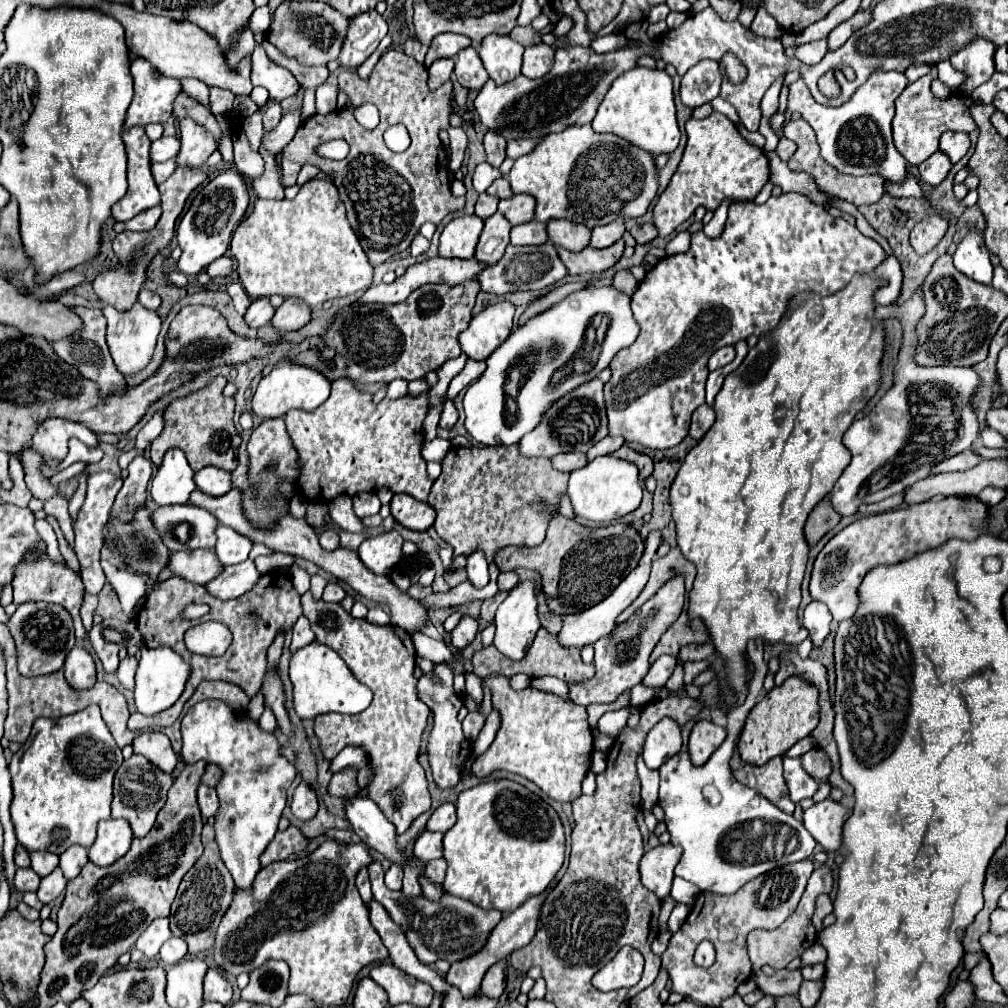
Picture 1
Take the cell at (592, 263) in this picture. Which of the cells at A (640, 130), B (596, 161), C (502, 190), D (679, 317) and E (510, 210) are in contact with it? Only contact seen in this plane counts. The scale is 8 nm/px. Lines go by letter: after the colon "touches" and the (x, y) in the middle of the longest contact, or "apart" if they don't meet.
A: apart
B: apart
C: apart
D: apart
E: apart

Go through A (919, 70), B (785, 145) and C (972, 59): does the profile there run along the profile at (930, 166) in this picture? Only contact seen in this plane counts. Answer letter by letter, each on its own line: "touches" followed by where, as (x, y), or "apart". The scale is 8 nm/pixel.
A: apart
B: apart
C: apart

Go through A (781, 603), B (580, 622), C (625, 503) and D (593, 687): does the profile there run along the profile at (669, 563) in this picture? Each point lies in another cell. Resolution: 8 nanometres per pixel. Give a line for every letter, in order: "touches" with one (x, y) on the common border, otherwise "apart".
A: touches (692, 563)
B: touches (644, 586)
C: apart
D: touches (656, 592)

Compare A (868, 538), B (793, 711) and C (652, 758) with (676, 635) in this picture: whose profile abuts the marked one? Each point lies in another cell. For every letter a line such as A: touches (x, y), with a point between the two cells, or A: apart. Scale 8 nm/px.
A: apart
B: apart
C: apart

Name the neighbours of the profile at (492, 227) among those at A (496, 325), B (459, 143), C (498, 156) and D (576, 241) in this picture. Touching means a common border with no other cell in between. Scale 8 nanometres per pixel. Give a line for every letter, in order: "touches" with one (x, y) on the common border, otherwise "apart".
A: apart
B: apart
C: apart
D: apart

